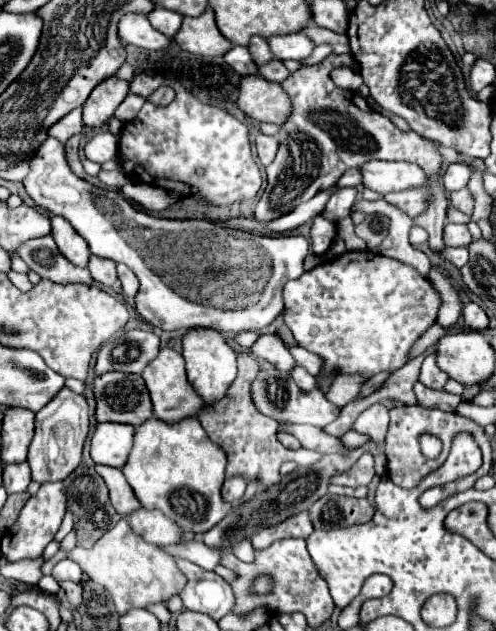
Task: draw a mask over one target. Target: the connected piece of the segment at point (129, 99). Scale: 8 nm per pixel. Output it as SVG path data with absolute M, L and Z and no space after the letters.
M128 94L124 101L116 109L114 116L122 123L128 123L137 116L137 113L145 101L146 99L139 95Z

